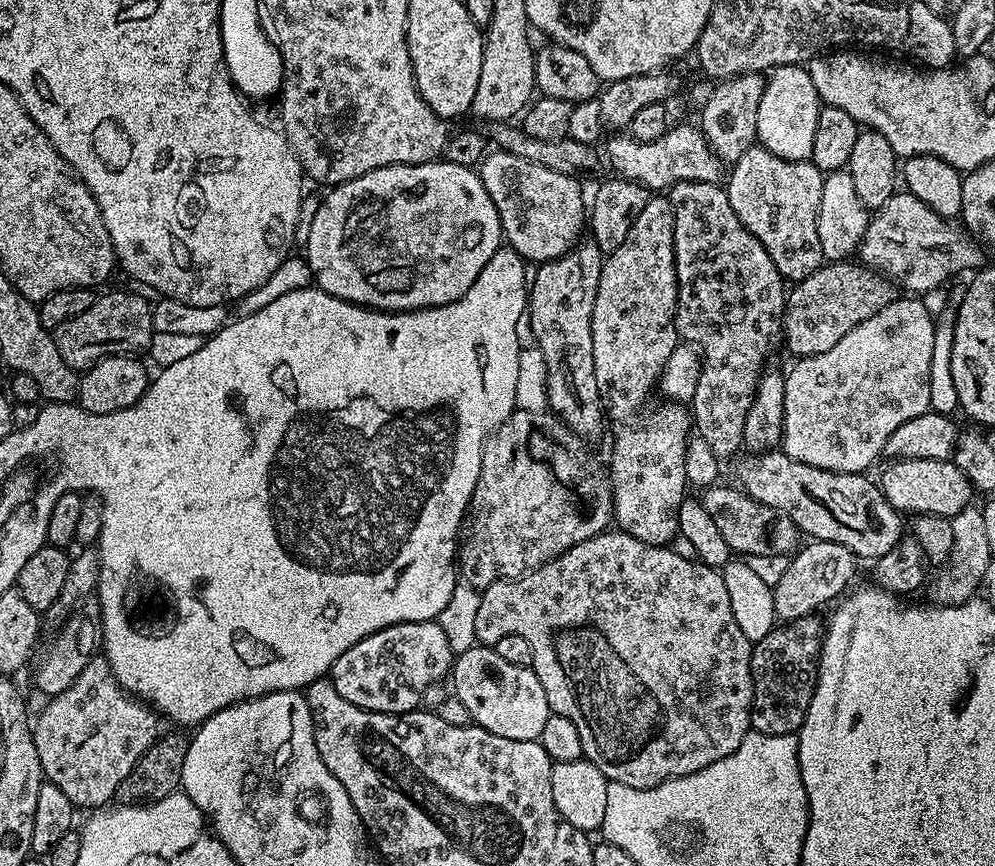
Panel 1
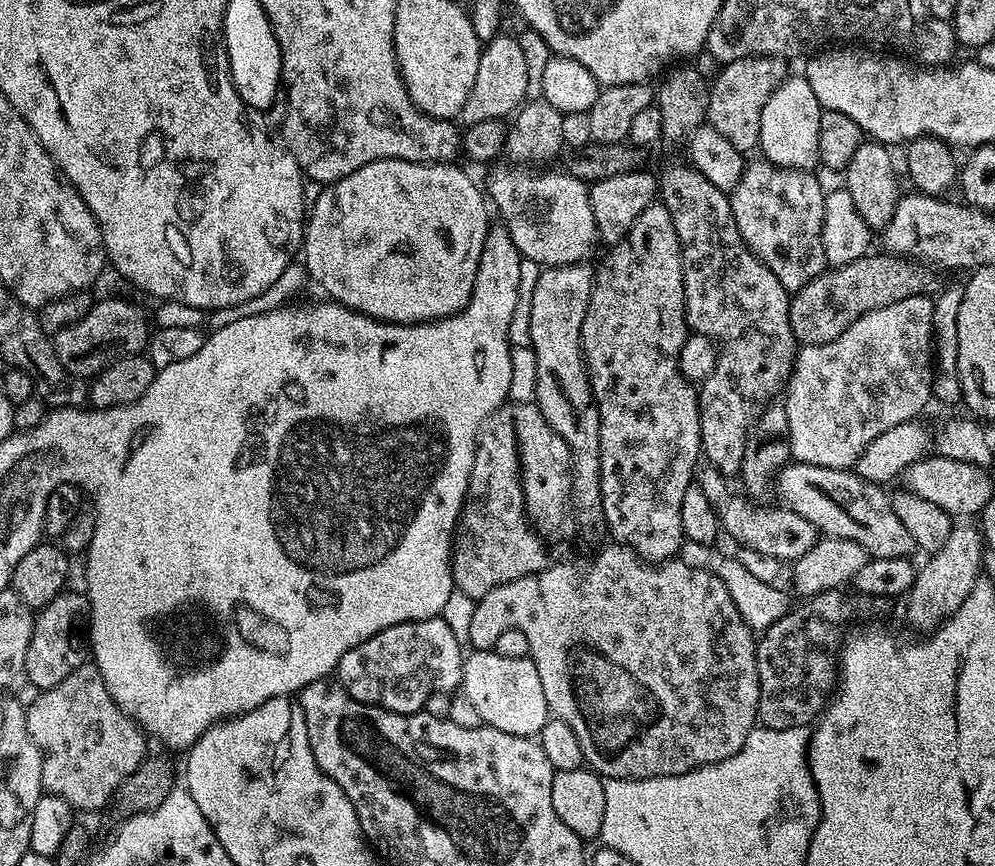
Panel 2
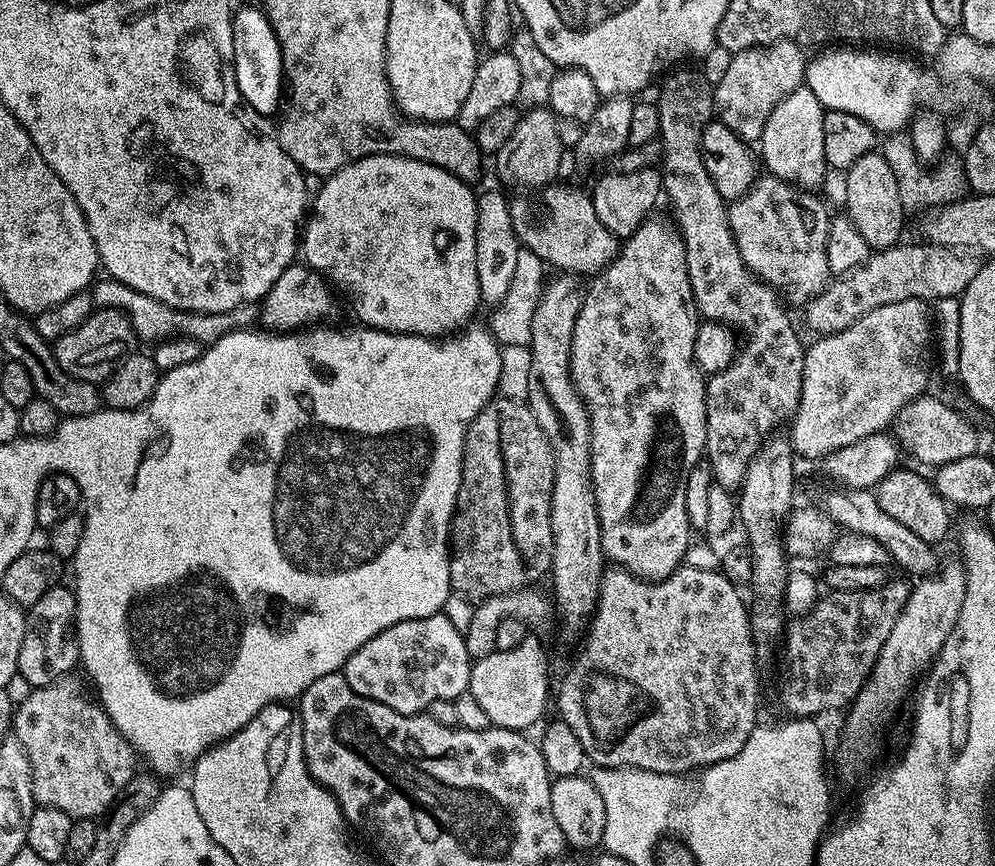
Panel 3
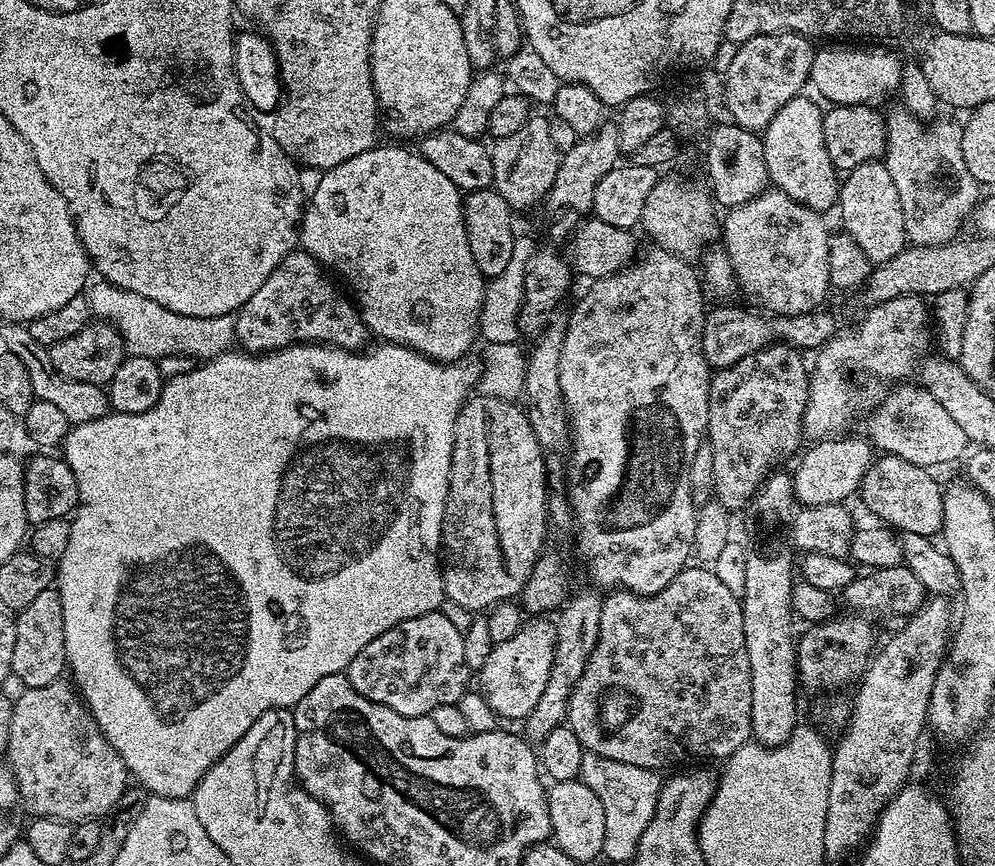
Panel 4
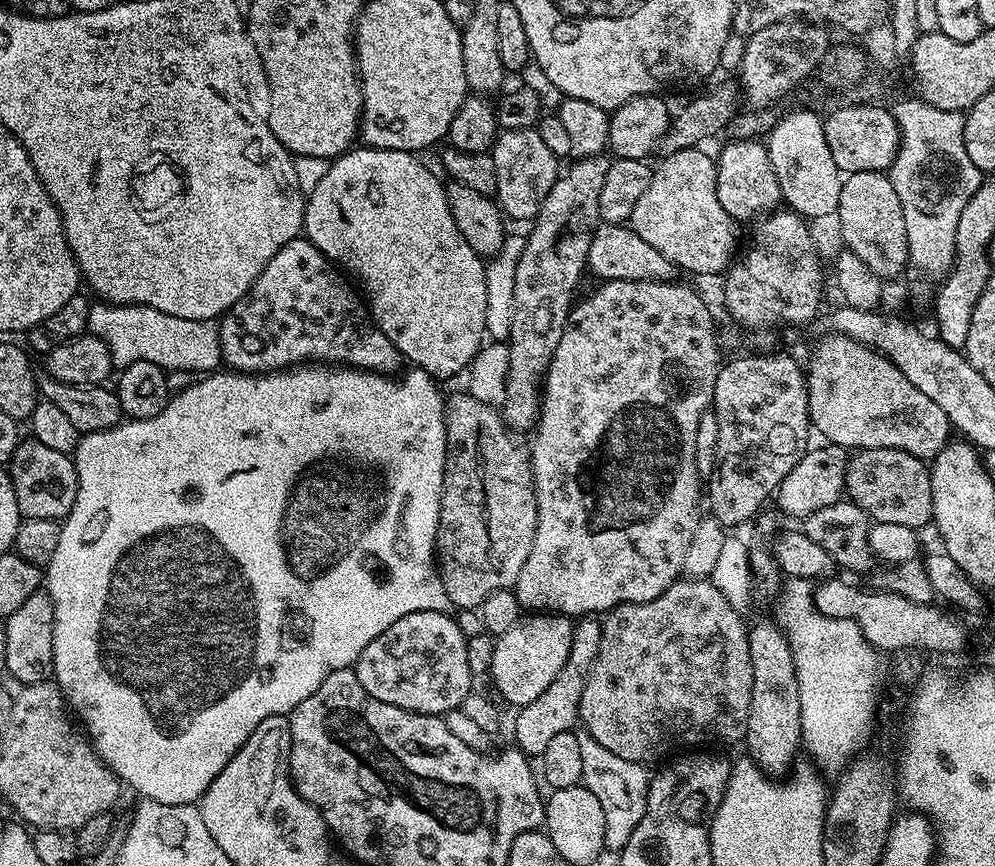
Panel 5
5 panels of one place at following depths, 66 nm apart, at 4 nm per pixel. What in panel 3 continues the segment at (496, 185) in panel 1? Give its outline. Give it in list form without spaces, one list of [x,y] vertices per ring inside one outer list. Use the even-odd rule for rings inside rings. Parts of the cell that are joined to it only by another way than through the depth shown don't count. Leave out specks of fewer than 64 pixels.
[[[553,182],[547,188],[539,189],[536,194],[516,194],[508,201],[510,222],[514,226],[514,234],[521,245],[538,254],[545,265],[552,264],[564,274],[595,274],[601,272],[620,252],[621,241],[606,226],[602,226],[598,214],[594,214],[594,202],[587,191],[579,192],[576,188],[567,188],[561,182]]]

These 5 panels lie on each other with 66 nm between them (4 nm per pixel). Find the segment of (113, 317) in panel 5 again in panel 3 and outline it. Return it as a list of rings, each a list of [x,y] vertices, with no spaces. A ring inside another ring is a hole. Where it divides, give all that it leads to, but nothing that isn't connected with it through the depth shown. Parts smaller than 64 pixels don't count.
[[[100,278],[91,285],[90,295],[93,305],[101,308],[120,308],[132,319],[132,329],[137,337],[144,340],[168,340],[171,336],[189,336],[200,346],[207,346],[226,334],[237,331],[242,321],[236,312],[183,312],[166,306],[130,286],[111,278]]]

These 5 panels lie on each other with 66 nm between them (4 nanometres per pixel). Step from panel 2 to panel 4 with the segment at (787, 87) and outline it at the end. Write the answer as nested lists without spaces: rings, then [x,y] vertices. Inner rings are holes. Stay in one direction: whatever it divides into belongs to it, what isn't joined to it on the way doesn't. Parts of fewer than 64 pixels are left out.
[[[801,94],[786,102],[786,106],[782,106],[779,114],[763,129],[766,170],[769,181],[779,191],[794,198],[794,202],[815,212],[827,214],[831,208],[833,211],[837,207],[841,181],[836,167],[830,162],[830,154],[826,154],[826,142],[822,134],[822,108],[806,97],[807,95]]]

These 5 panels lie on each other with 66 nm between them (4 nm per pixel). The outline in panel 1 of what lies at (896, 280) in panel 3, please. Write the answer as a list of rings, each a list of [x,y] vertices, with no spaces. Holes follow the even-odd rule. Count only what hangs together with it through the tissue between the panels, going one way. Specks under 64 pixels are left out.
[[[856,262],[825,263],[805,280],[791,285],[784,306],[783,343],[788,343],[796,358],[826,354],[826,350],[846,338],[854,326],[866,322],[866,318],[874,318],[878,310],[890,306],[897,297],[897,285],[871,268]]]

